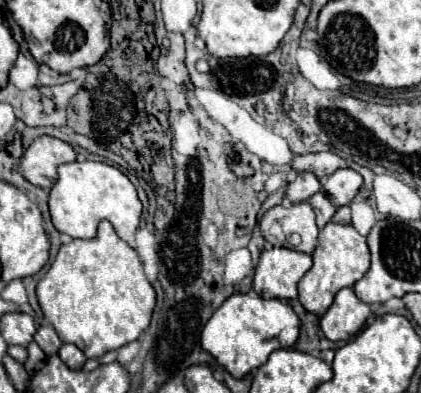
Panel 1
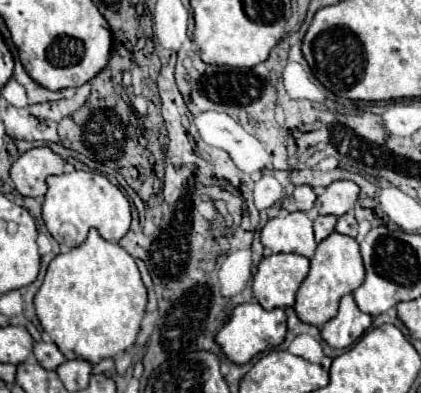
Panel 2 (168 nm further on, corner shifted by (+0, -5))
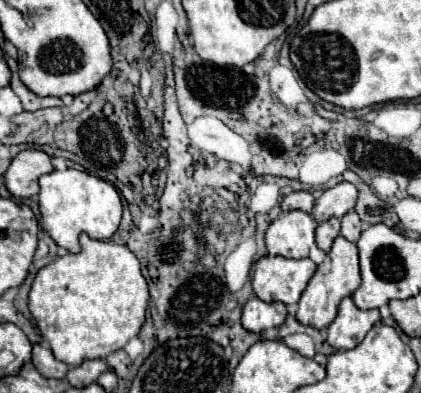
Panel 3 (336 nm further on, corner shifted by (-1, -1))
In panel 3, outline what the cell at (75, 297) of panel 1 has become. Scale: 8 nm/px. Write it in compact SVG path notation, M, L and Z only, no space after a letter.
M80 235L80 253L56 257L36 273L28 309L48 341L54 357L70 367L86 359L106 359L138 335L148 305L148 283L140 273L140 261L126 247L112 241L96 241Z

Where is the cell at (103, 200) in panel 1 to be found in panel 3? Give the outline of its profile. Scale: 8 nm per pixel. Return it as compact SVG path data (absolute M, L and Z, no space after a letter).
M78 169L52 171L48 175L42 175L38 197L42 229L56 241L56 245L68 249L70 253L80 251L80 233L88 233L88 237L98 241L110 239L112 233L118 229L122 217L122 201L118 191L100 177L88 175L86 171Z

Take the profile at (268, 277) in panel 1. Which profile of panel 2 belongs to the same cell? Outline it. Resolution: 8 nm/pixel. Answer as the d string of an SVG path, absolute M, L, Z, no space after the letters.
M297 253L263 257L253 279L253 297L263 309L293 307L295 295L309 273L309 259Z

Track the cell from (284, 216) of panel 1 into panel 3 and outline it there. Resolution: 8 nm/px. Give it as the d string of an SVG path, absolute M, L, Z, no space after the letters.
M288 211L270 223L266 231L268 255L302 259L314 245L316 221L304 211Z

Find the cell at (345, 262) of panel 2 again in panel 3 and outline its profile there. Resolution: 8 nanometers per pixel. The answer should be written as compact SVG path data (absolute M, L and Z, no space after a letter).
M336 237L330 253L326 255L324 263L316 269L314 277L310 279L308 287L304 289L300 301L298 301L298 311L296 319L302 325L310 325L314 329L326 329L338 311L338 303L344 297L350 297L356 289L360 287L360 269L358 269L358 249L354 243L346 241L344 237Z

